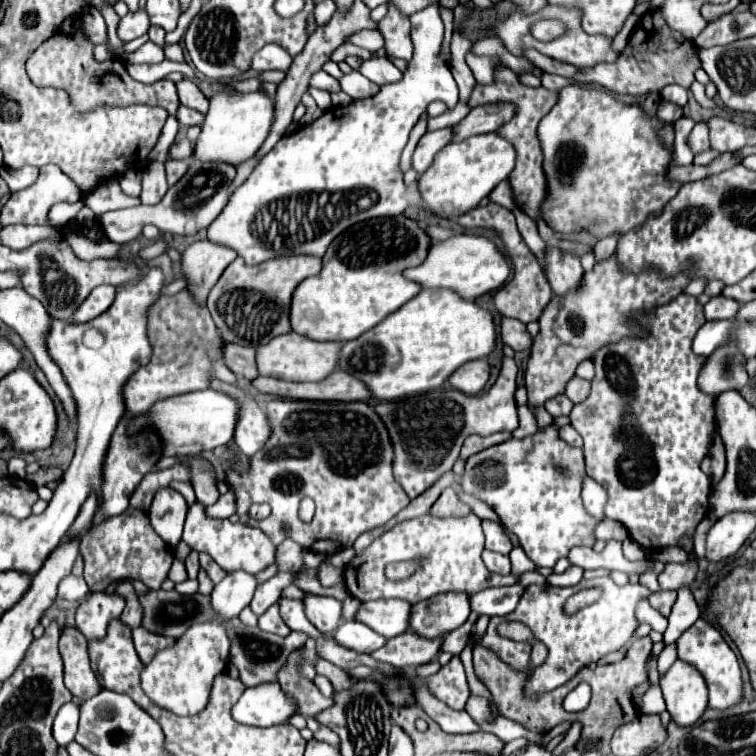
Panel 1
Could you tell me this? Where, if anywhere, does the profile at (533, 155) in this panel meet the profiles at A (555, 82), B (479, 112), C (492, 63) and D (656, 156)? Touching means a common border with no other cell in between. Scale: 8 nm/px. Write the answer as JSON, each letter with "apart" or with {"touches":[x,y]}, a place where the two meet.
{"A":{"touches":[548,89]},"B":{"touches":[497,102]},"C":{"touches":[491,84]},"D":{"touches":[541,153]}}

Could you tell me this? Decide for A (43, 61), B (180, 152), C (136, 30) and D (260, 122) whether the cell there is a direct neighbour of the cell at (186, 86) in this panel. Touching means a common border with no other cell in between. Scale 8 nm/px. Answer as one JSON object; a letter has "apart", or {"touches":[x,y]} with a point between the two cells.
{"A":{"touches":[177,94]},"B":"apart","C":"apart","D":{"touches":[208,106]}}

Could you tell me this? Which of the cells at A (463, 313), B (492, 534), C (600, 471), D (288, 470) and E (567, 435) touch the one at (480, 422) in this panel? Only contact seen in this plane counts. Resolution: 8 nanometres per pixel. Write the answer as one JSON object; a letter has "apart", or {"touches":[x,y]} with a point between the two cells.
{"A":{"touches":[412,395]},"B":"apart","C":"apart","D":{"touches":[393,452]},"E":"apart"}

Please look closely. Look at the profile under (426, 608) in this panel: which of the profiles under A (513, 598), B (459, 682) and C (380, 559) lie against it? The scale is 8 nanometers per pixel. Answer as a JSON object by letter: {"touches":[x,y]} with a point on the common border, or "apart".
{"A":{"touches":[469,603]},"B":"apart","C":{"touches":[442,592]}}

